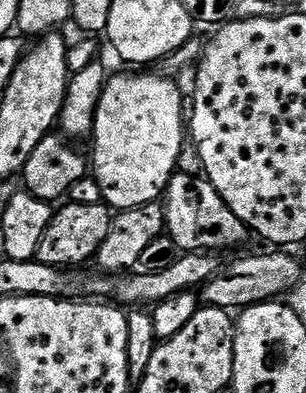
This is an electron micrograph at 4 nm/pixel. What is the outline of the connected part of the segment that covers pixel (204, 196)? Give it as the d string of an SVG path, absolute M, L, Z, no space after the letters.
M180 172L174 173L165 189L163 205L168 237L173 238L183 252L222 252L231 249L236 242L251 238L249 227L235 216L235 212L231 212L231 208L227 208L223 196L219 196L217 189L204 176L192 178Z

